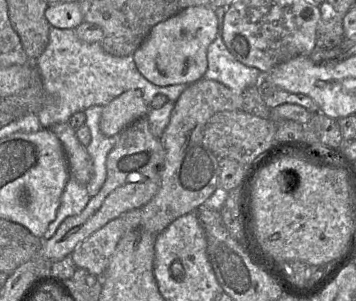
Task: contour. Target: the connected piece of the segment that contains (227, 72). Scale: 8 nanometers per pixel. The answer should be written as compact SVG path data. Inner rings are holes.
M217 34L208 47L207 59L208 68L204 79L216 80L235 93L241 94L264 79L264 72L243 64L231 54L221 34Z

